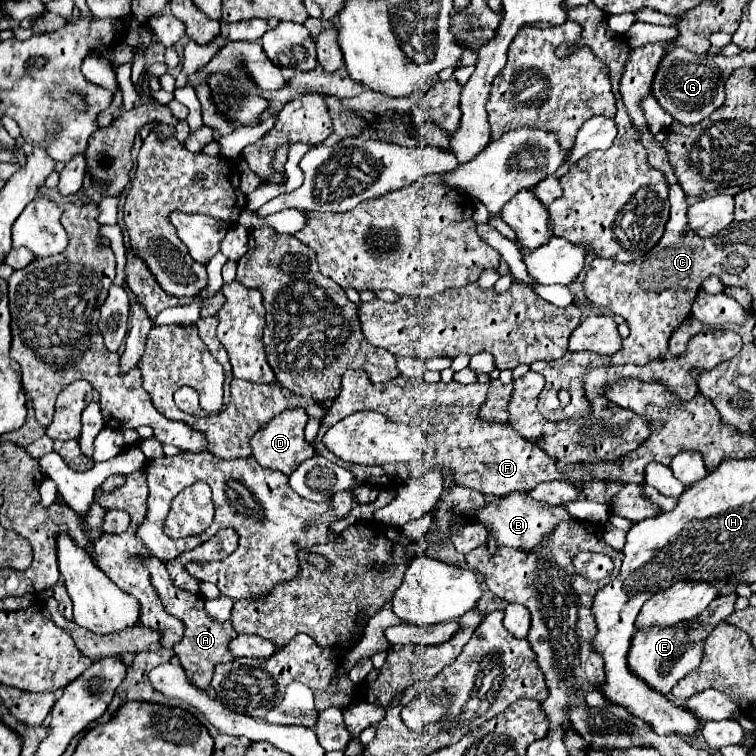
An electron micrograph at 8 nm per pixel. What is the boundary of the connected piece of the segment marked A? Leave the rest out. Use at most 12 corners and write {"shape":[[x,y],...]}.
{"shape":[[145,558],[165,610],[185,624],[173,648],[187,678],[209,690],[215,664],[235,660],[237,636],[175,588],[161,560]]}

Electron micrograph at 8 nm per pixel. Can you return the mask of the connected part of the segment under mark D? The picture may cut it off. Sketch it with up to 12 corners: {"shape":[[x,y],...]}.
{"shape":[[289,408],[261,428],[253,458],[291,474],[315,456],[305,442],[307,414]]}

